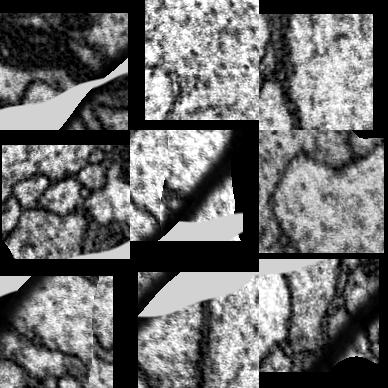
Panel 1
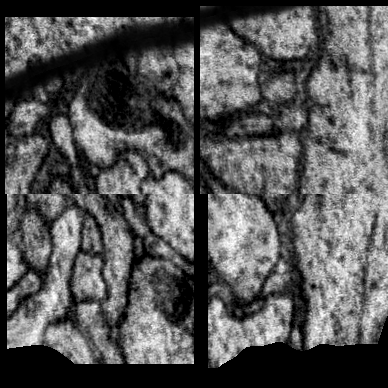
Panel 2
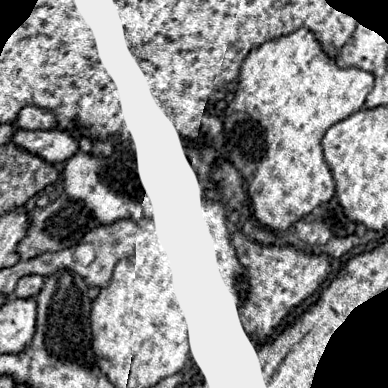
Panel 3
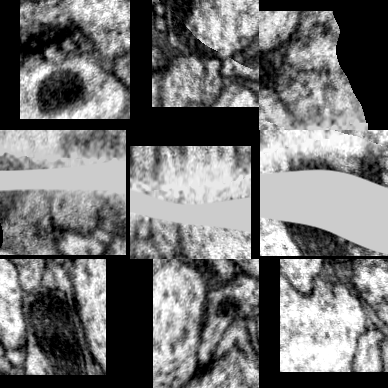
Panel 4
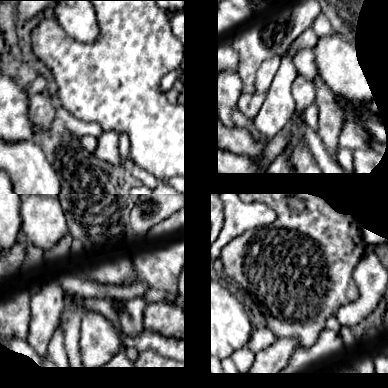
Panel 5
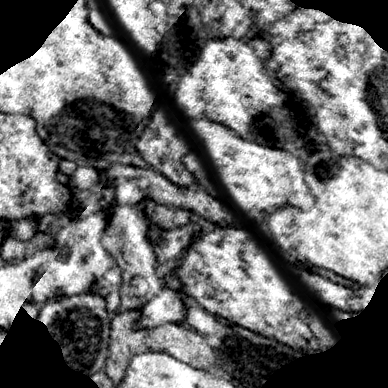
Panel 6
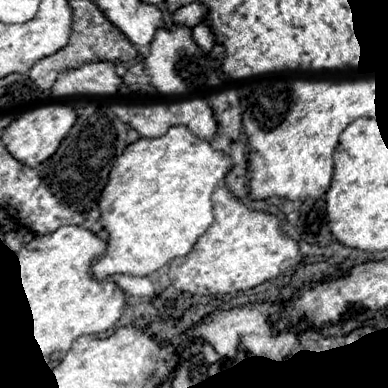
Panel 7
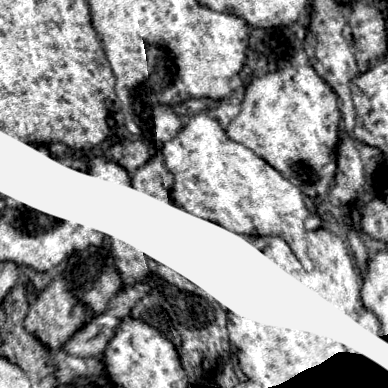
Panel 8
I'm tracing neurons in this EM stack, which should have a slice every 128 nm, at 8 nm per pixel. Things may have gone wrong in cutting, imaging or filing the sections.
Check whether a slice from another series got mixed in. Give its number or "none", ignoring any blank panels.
5

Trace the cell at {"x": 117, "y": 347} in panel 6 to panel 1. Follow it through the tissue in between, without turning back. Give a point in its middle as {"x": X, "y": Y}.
{"x": 47, "y": 248}

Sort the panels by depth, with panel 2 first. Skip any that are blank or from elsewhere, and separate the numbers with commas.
2, 1, 3, 7, 8, 4, 6

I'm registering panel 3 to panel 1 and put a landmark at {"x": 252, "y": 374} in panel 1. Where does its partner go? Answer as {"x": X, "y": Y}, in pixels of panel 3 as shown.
{"x": 314, "y": 349}

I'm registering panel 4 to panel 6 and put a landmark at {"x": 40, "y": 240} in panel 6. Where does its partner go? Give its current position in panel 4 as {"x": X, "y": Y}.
{"x": 79, "y": 55}

